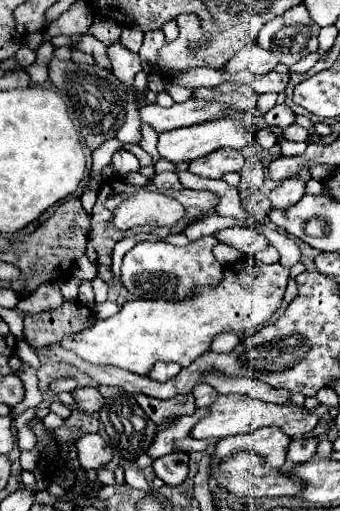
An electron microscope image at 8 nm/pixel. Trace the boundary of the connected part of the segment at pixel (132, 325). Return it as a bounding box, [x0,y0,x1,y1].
[62,259,288,375]

